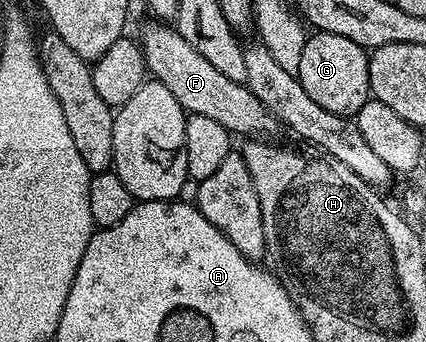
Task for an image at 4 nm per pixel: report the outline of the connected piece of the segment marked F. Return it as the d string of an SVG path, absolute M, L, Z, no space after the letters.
M149 21L139 34L139 42L148 74L167 85L175 101L179 101L181 108L189 115L212 117L234 136L261 137L266 134L264 131L278 130L278 121L261 104L259 97L255 97L255 93L251 93L244 83L227 81L227 77L223 77L223 73L219 73L219 69L215 69L203 53L191 49L191 45L183 41L176 26Z

